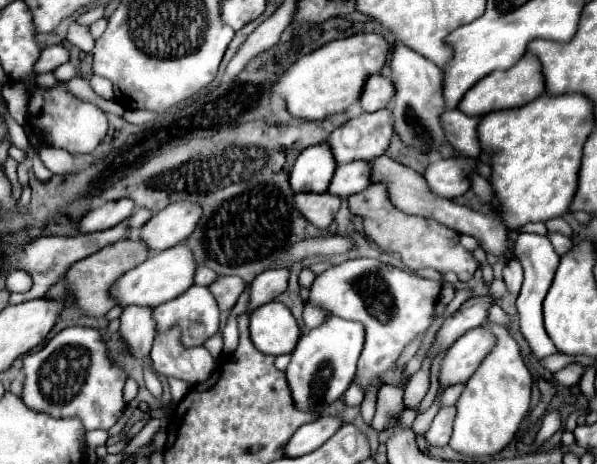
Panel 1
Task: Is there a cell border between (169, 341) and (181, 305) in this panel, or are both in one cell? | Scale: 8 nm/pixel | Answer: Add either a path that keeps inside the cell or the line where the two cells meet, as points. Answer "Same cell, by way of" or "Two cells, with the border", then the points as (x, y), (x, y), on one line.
Two cells, with the border (157, 333), (164, 333), (171, 331), (171, 329), (178, 329), (180, 331), (181, 343), (186, 348), (195, 348), (196, 346), (203, 346)

